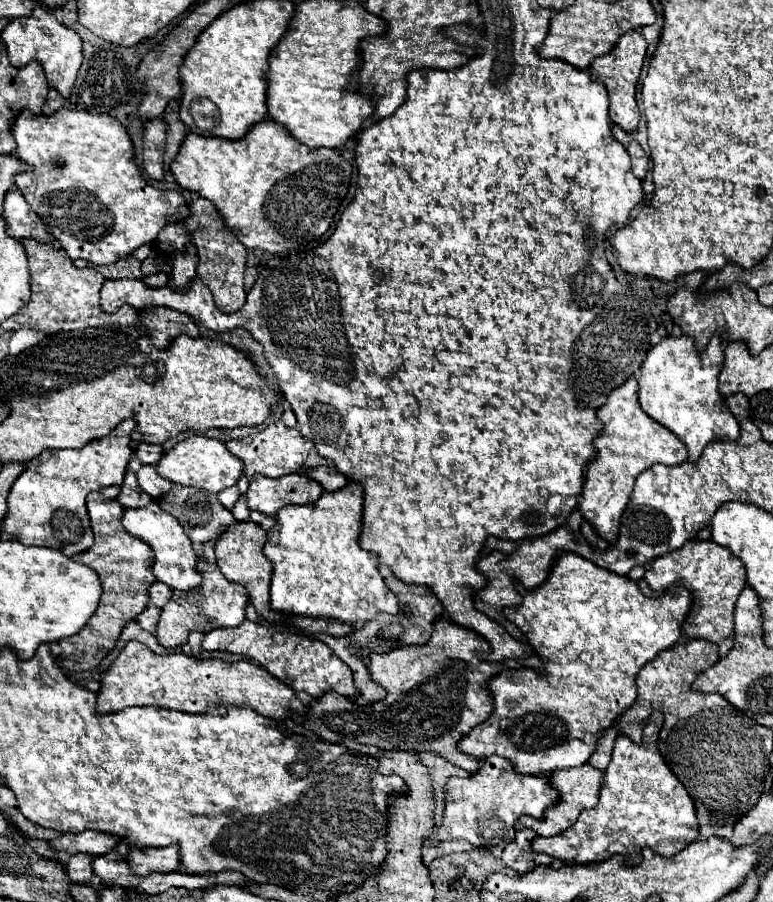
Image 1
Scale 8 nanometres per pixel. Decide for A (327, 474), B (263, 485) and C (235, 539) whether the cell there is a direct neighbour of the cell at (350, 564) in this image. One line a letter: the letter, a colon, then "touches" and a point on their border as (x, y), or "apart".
A: touches (337, 489)
B: touches (299, 504)
C: touches (270, 579)

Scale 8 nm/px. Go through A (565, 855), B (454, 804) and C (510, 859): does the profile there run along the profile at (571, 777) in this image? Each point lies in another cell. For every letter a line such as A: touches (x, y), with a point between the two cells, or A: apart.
A: touches (579, 814)
B: touches (547, 808)
C: touches (529, 829)

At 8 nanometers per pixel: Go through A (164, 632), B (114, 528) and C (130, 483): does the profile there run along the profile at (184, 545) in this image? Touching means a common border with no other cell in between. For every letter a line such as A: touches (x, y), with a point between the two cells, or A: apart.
A: touches (200, 581)
B: touches (143, 541)
C: touches (139, 507)

